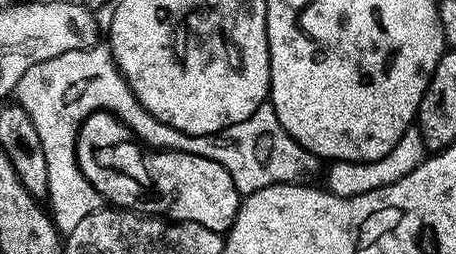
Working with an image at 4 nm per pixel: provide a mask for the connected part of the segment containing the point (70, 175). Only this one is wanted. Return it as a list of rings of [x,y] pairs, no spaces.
[[[106,45],[60,53],[60,57],[52,57],[52,61],[32,65],[32,69],[20,77],[16,103],[26,110],[28,117],[32,117],[32,125],[36,125],[36,133],[40,133],[40,145],[44,145],[44,158],[48,161],[48,207],[55,227],[62,233],[76,229],[76,225],[80,225],[88,213],[99,211],[104,205],[102,196],[78,168],[78,154],[74,152],[83,121],[97,111],[115,115],[129,129],[131,136],[147,148],[155,151],[183,151],[208,157],[224,165],[242,197],[253,197],[268,185],[310,185],[324,171],[323,160],[301,147],[286,132],[269,102],[262,103],[260,109],[248,117],[248,121],[240,121],[240,125],[232,125],[215,135],[189,135],[180,133],[180,129],[172,129],[172,125],[164,125],[152,117],[144,105],[140,105],[133,89],[127,87],[125,77],[119,73],[114,56]]]

